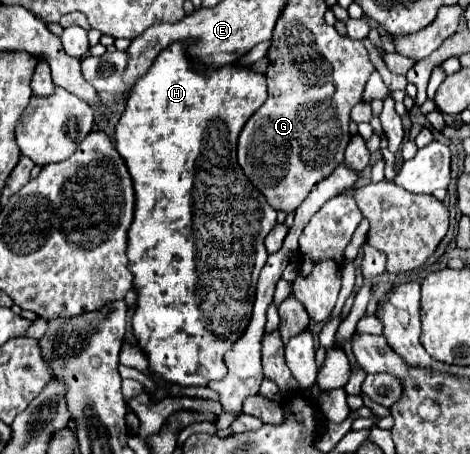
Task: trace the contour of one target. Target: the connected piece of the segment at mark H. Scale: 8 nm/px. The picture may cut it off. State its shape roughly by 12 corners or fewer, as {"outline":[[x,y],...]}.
{"outline":[[166,47],[114,131],[134,335],[224,377],[276,211],[236,161],[248,67]]}

